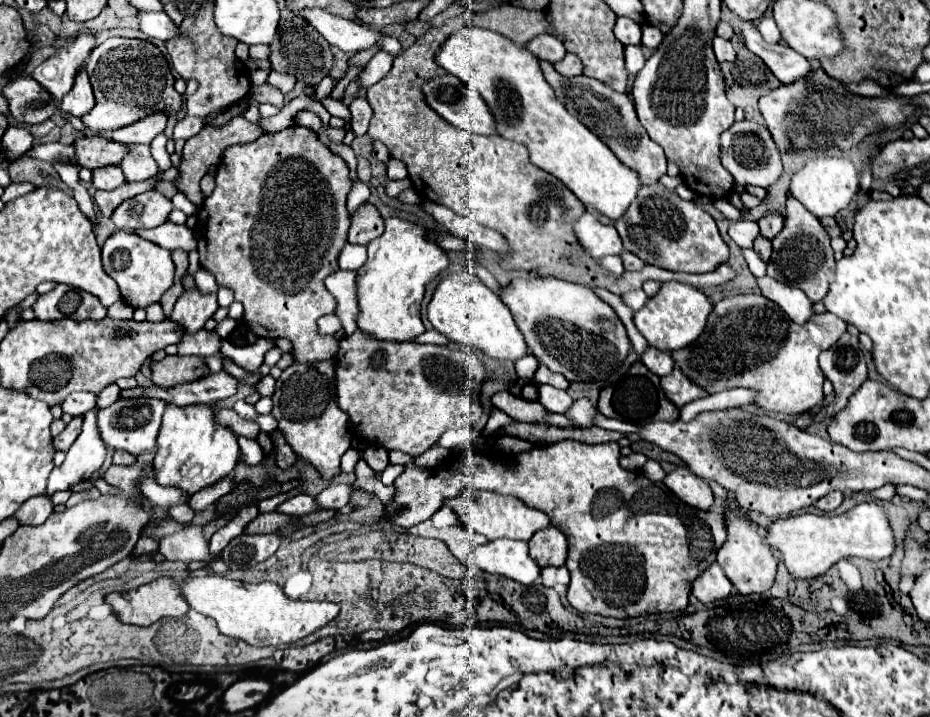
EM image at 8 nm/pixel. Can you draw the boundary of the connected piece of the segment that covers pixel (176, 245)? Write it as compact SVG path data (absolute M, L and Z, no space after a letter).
M165 222L153 230L135 230L139 236L143 236L145 240L151 240L155 244L159 244L161 248L167 250L185 250L191 252L197 248L197 240L193 230L187 224L175 224L175 222Z

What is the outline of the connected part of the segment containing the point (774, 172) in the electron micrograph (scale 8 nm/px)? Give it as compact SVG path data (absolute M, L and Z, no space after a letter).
M735 122L727 132L721 134L721 164L743 186L771 186L783 172L779 150L769 134L769 130L757 122Z

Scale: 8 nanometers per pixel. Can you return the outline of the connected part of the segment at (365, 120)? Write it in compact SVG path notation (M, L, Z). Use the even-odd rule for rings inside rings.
M357 96L351 100L351 130L355 132L355 136L363 136L367 132L367 126L369 126L369 120L371 120L371 106L365 98Z

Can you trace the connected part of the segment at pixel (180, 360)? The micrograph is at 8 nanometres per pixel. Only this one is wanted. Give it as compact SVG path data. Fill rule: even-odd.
M165 356L151 364L151 380L155 386L169 388L207 376L207 364L201 356Z

